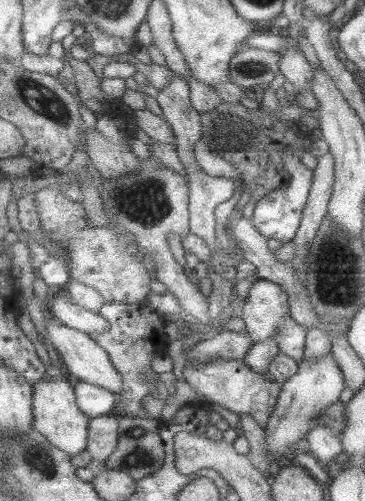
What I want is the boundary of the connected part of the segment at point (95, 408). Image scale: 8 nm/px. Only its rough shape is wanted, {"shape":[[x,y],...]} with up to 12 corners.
{"shape":[[79,381],[79,407],[90,418],[117,413],[120,398]]}

